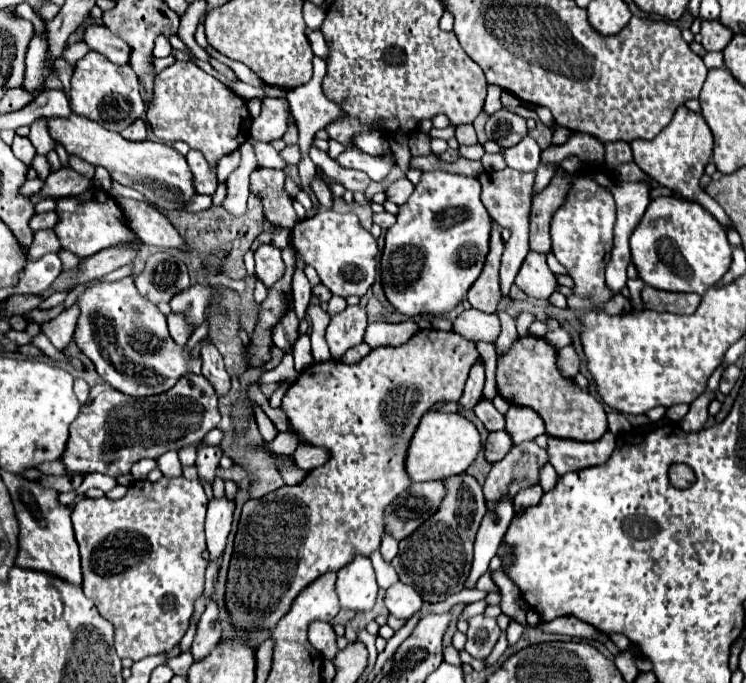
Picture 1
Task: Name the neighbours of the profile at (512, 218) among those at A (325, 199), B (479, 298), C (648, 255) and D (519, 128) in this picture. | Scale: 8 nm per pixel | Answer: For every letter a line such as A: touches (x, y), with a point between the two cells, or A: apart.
A: apart
B: touches (498, 273)
C: apart
D: apart

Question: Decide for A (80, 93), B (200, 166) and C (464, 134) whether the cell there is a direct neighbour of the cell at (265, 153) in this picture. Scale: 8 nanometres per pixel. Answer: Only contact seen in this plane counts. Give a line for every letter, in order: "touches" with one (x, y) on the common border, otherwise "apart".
A: apart
B: apart
C: apart

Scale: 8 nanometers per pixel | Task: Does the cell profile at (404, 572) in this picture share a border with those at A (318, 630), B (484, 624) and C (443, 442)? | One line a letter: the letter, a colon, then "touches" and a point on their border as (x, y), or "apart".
A: apart
B: apart
C: touches (453, 475)

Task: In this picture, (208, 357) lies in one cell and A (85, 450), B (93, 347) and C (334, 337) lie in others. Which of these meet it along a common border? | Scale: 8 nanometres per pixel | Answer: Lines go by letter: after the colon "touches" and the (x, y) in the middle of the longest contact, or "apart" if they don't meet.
A: touches (211, 383)
B: touches (200, 364)
C: apart

